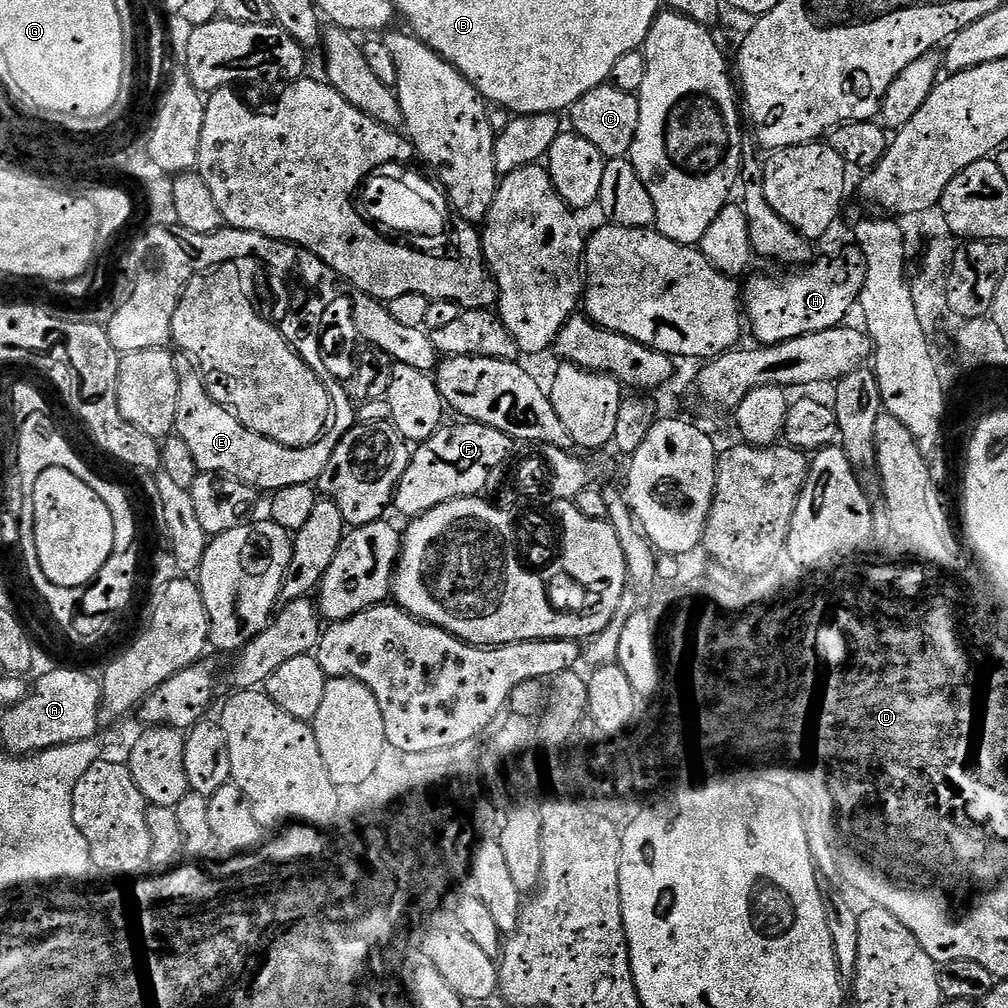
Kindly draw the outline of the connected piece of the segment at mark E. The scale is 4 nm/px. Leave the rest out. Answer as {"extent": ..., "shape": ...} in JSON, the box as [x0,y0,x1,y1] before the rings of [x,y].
{"extent":[175,394,338,490],"shape":[[[204,394],[193,402],[188,413],[185,411],[177,417],[175,431],[178,434],[180,432],[193,462],[200,467],[201,473],[237,476],[248,484],[257,484],[260,488],[272,488],[271,490],[303,484],[315,485],[331,461],[338,441],[335,435],[332,437],[332,434],[328,434],[316,444],[305,448],[282,446],[250,430],[224,405],[216,403],[215,399]]]}

